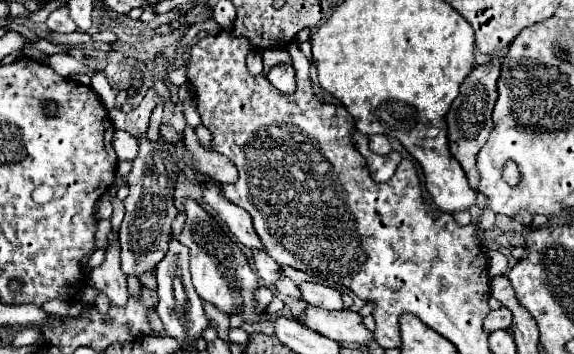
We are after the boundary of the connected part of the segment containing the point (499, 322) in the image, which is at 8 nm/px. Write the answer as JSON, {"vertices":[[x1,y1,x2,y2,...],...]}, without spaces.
{"vertices":[[501,307,497,311,491,311,485,317,485,321,483,321,483,327,489,333,493,333,497,329,509,329,509,325,511,325,511,311,507,307]]}

